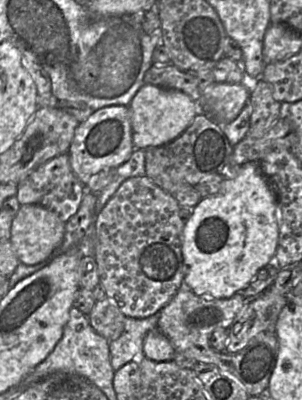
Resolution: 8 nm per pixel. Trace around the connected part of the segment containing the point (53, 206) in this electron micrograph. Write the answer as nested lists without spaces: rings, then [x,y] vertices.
[[[68,153],[61,154],[33,169],[18,185],[17,198],[22,205],[37,204],[59,215],[63,222],[68,222],[79,210],[85,187],[75,175]]]

